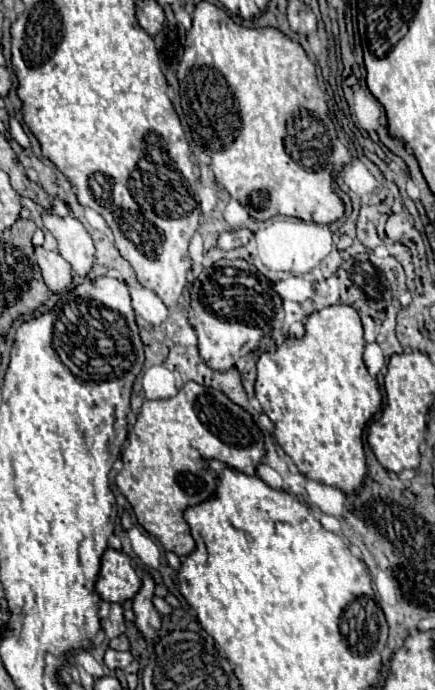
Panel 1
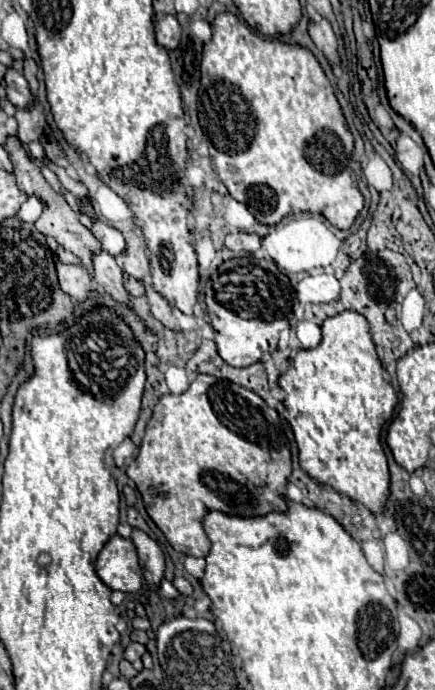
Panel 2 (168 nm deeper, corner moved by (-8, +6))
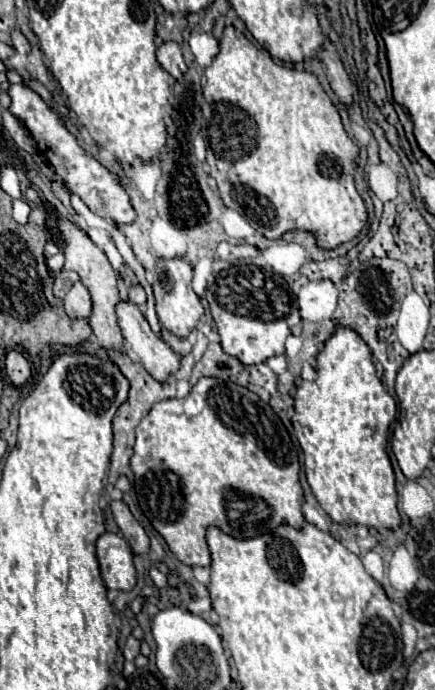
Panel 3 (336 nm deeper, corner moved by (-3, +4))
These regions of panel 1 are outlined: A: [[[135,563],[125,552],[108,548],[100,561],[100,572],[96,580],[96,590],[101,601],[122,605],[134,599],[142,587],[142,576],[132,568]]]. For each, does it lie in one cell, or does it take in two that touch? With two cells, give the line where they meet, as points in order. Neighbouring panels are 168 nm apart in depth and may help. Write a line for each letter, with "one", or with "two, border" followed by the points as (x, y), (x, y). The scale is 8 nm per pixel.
A: one

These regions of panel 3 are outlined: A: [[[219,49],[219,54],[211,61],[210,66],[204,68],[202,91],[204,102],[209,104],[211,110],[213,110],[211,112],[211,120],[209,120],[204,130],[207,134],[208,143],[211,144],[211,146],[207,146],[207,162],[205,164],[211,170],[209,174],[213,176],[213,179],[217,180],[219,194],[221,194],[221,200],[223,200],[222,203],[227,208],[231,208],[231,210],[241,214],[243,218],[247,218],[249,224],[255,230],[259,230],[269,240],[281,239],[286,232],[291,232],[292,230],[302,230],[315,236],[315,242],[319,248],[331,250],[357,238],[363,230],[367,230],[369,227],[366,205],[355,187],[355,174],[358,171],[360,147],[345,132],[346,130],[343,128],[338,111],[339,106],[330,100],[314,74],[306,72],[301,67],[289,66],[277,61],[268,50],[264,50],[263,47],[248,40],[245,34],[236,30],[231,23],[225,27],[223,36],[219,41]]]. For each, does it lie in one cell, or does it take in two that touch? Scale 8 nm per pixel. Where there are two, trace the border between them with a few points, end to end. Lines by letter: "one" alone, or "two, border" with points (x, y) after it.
A: one

